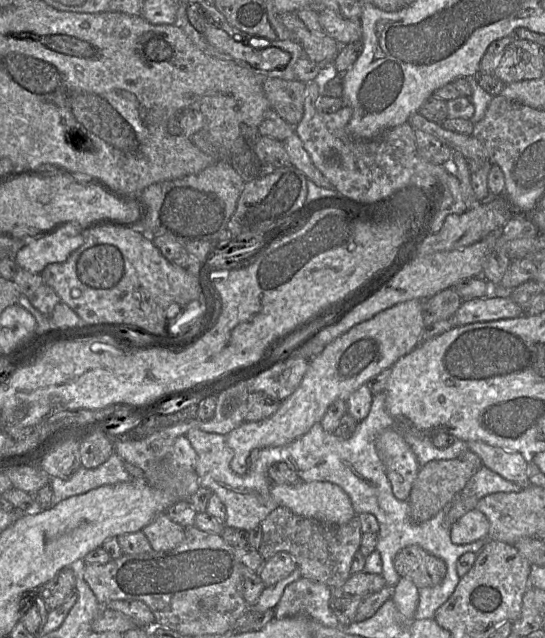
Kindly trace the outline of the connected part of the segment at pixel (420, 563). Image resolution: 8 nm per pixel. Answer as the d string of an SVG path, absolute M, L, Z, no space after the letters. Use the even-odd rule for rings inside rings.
M418 545L401 549L394 557L393 564L398 574L410 579L418 589L438 585L447 572L442 559Z

